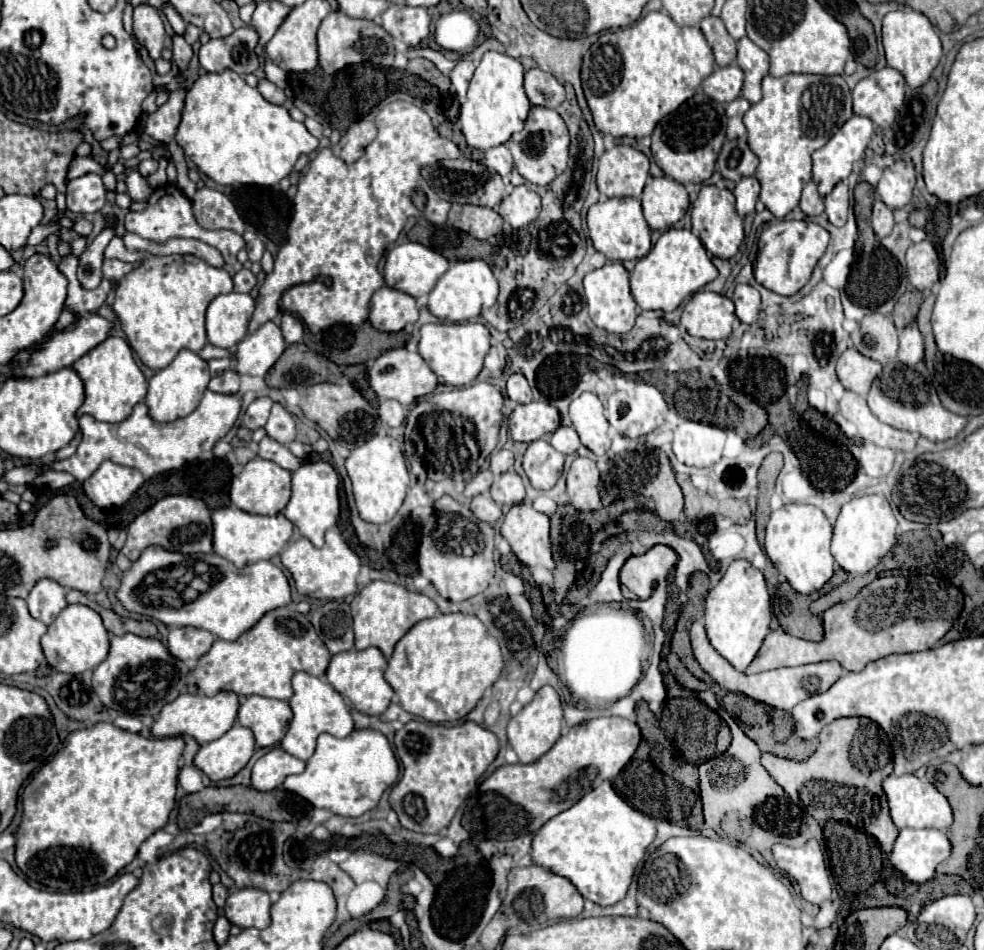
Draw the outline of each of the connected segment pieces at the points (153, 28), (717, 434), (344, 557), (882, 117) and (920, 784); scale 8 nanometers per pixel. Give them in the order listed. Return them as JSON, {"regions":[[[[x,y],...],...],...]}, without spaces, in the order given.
{"regions":[[[[141,3],[135,7],[135,11],[133,11],[133,33],[135,33],[137,41],[143,43],[147,47],[149,55],[157,61],[161,57],[161,51],[163,51],[165,29],[163,29],[161,15],[155,7],[151,7],[149,3]]],[[[685,419],[675,431],[673,453],[685,465],[711,467],[721,459],[723,445],[725,445],[723,429]]],[[[333,527],[325,535],[325,545],[321,549],[313,547],[309,539],[291,541],[289,547],[281,553],[283,565],[291,571],[295,579],[295,587],[301,595],[309,595],[313,599],[343,599],[357,591],[357,575],[361,569],[361,561],[355,551],[345,543],[339,527]]],[[[891,67],[873,71],[853,89],[853,111],[869,117],[881,129],[889,127],[905,99],[905,77]]],[[[889,775],[883,781],[883,791],[887,793],[891,817],[899,827],[899,833],[901,829],[947,829],[953,823],[953,809],[947,797],[929,781],[923,781],[915,775]]]]}

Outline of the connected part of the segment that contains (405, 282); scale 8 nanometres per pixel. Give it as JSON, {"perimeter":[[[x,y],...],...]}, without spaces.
{"perimeter":[[[407,241],[407,243],[397,245],[397,247],[393,247],[393,249],[387,251],[383,277],[385,277],[385,285],[389,285],[393,289],[399,289],[399,291],[409,293],[411,297],[415,297],[417,309],[421,309],[423,305],[429,309],[429,291],[433,291],[435,281],[439,281],[439,277],[447,269],[449,269],[449,261],[441,253],[437,253],[433,249],[427,249],[421,243]]]}

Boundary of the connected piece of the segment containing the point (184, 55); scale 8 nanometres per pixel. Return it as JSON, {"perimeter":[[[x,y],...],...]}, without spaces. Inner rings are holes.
{"perimeter":[[[173,33],[173,47],[171,47],[171,51],[173,51],[173,61],[179,65],[181,71],[185,71],[187,65],[189,65],[189,61],[191,61],[193,51],[191,51],[191,45],[185,43],[183,35]]]}

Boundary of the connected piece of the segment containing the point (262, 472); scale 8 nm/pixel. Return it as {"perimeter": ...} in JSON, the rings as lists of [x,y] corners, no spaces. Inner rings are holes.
{"perimeter":[[[261,457],[251,459],[231,483],[231,501],[247,513],[257,513],[257,515],[281,513],[287,507],[289,499],[291,499],[291,473],[279,467],[277,463]]]}

